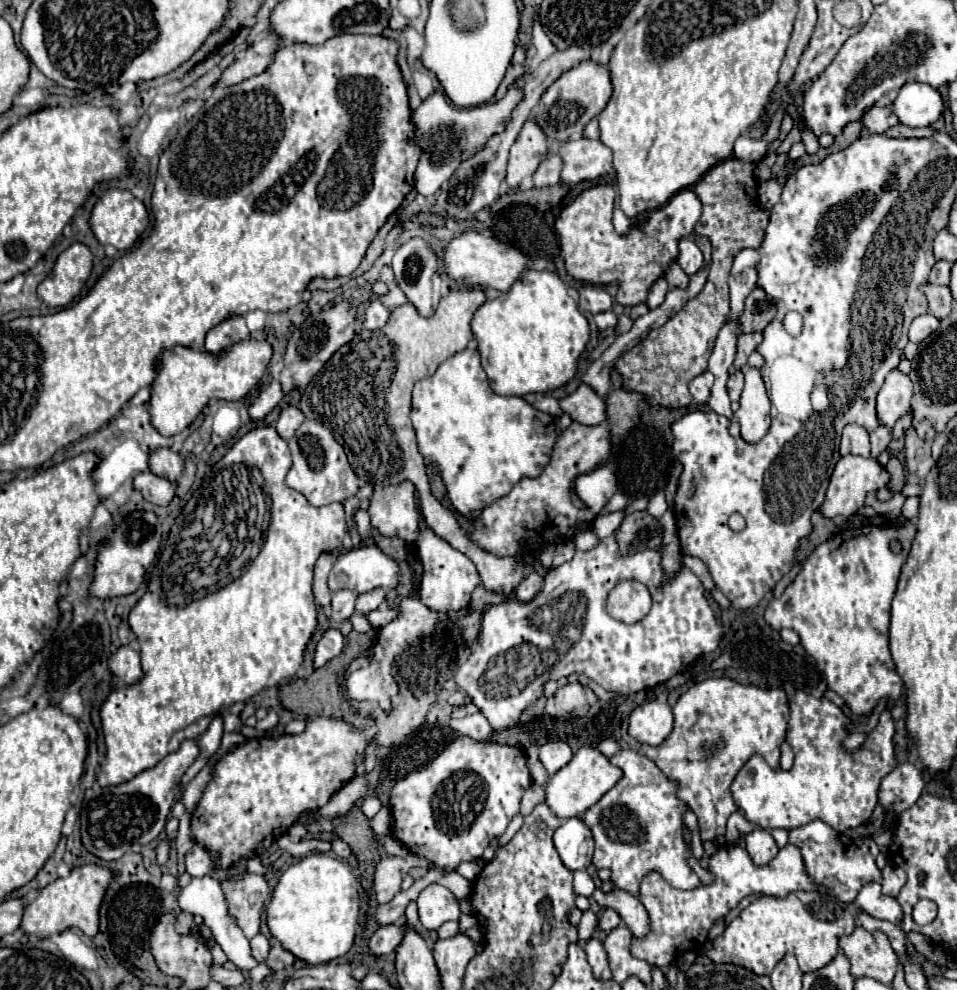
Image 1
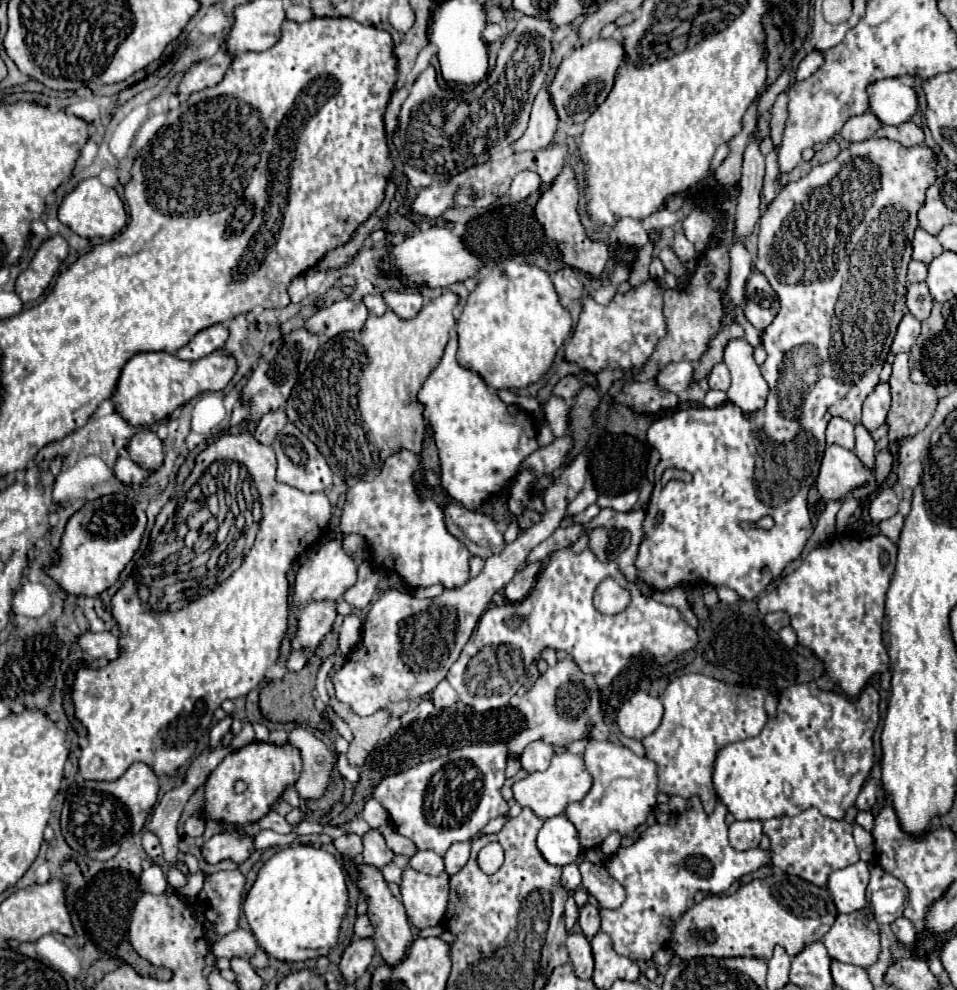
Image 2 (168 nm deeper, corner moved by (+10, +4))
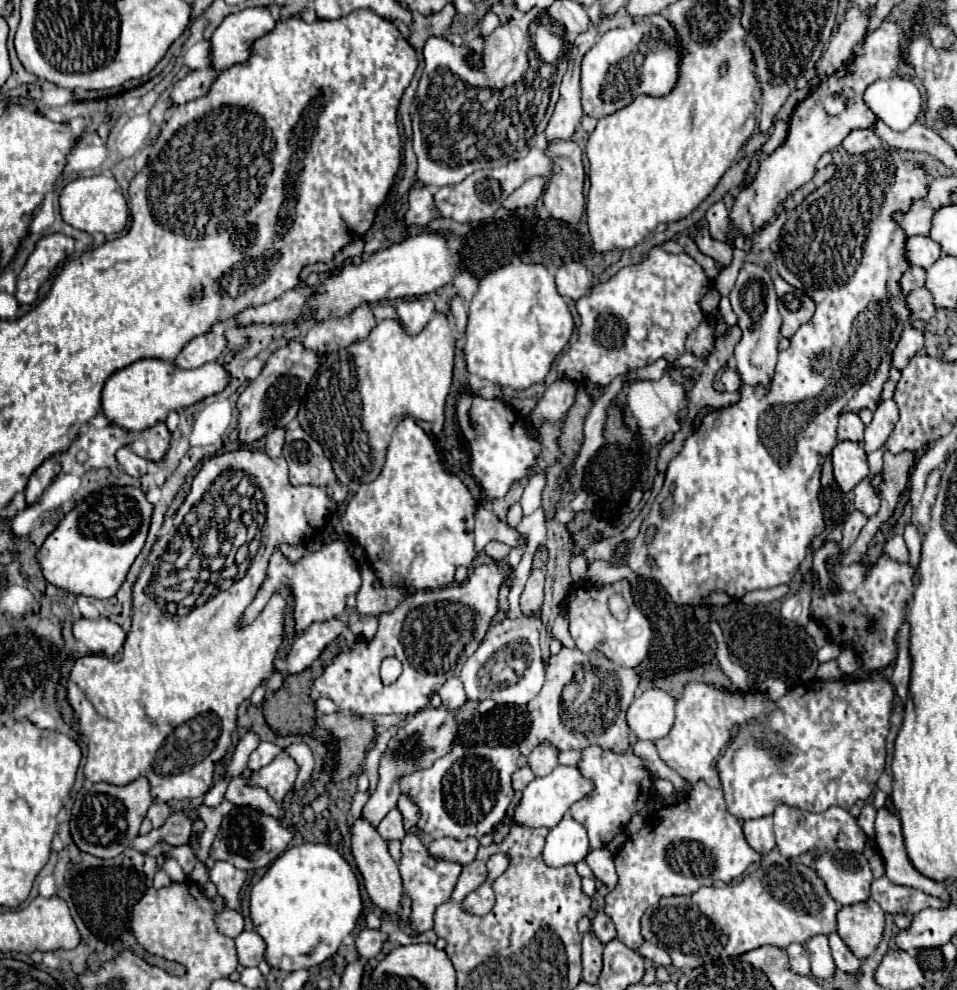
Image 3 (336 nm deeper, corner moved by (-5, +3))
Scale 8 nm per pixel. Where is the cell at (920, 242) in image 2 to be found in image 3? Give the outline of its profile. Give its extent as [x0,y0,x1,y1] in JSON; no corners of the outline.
[905,235,941,269]

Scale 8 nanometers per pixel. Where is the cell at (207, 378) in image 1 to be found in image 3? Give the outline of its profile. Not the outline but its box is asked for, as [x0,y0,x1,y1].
[101,359,227,431]

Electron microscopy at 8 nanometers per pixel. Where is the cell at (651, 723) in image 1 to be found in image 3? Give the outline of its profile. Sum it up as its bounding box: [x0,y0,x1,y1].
[627,689,675,739]

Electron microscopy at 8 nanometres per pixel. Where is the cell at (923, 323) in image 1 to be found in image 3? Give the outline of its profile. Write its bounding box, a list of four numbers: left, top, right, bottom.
[893,327,925,369]

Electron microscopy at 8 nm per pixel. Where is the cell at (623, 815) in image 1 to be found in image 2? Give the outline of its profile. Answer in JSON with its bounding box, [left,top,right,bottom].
[564,740,658,848]

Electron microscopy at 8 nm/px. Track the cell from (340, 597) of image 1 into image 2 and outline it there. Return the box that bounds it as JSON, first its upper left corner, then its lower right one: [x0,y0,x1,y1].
[292,600,336,652]

